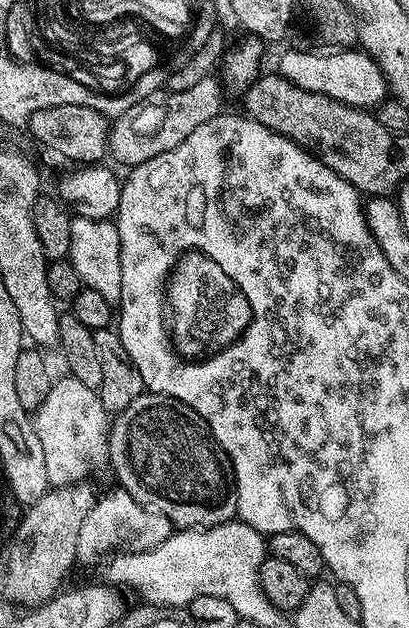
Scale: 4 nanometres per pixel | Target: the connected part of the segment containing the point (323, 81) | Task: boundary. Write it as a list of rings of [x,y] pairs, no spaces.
[[[351,47],[326,52],[330,53],[305,53],[302,49],[290,49],[279,59],[277,72],[304,91],[331,97],[340,103],[351,105],[354,109],[370,111],[387,100],[386,77],[377,63],[363,53],[361,48]]]

